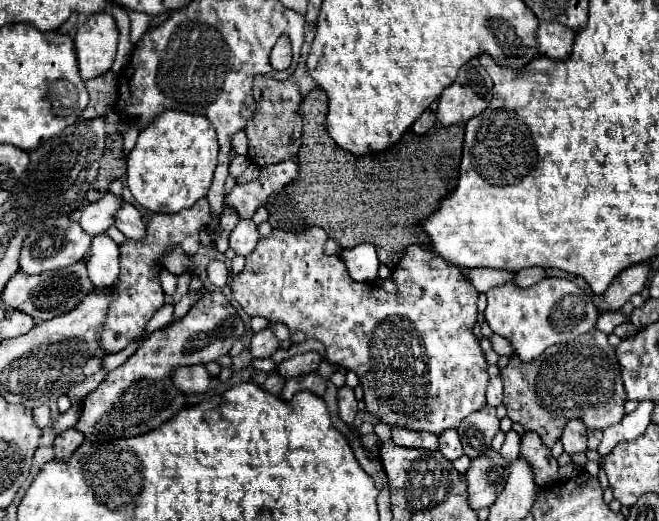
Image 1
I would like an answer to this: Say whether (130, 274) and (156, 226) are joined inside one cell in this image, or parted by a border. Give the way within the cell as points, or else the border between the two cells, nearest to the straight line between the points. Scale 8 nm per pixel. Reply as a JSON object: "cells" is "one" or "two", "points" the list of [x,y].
{"cells":"one","points":[[140,263],[155,254]]}

